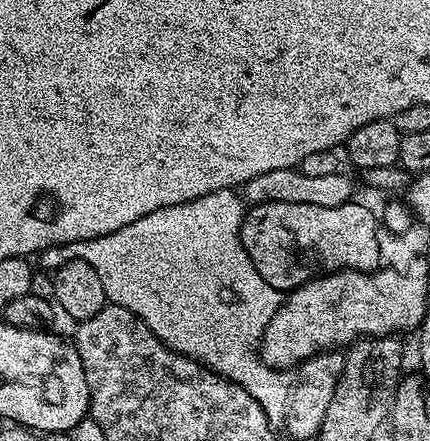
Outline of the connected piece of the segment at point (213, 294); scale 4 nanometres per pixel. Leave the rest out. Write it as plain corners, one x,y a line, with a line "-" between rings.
216,189
216,193
204,193
204,197
196,197
187,203
156,209
156,213
148,213
144,217
140,217
140,221
132,221
132,225
124,225
124,229
116,229
116,233
108,233
104,237
92,237
88,241
80,241
79,243
66,243
62,247
50,247
41,252
40,259
43,263
41,266
47,272
53,273
60,265
64,265
68,261
76,261
77,259
88,261
88,265
92,265
92,269
96,269
96,274
100,276
100,282
104,285
104,293
109,302
136,313
136,317
140,317
140,321
144,321
144,325
148,325
148,329
152,329
152,333
156,333
156,337
160,337
160,341
167,343
174,351
179,351
181,355
195,359
196,362
202,363
216,374
223,375
228,381
248,389
248,393
252,393
252,397
256,397
260,409
264,409
271,424
278,425
286,418
286,397
292,379
291,376
286,376
289,374
285,370
269,367
262,360
260,340
264,329
268,329
268,321
272,321
274,314
282,307
284,295
272,285
268,285
268,281
264,281
264,277
260,277
260,273
256,273
256,265
252,265
252,257
248,257
248,253
244,249
241,237
242,218
246,216
247,210
247,204
237,190

